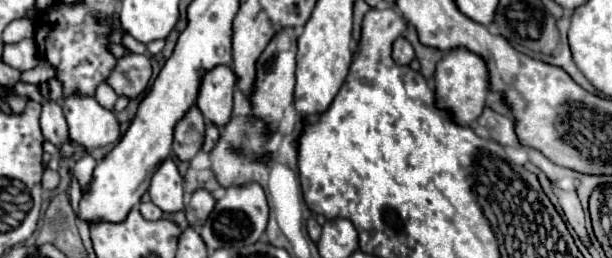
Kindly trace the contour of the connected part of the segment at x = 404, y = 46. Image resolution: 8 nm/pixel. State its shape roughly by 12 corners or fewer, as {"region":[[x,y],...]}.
{"region":[[405,38],[393,44],[393,60],[409,64],[415,58],[413,46]]}

